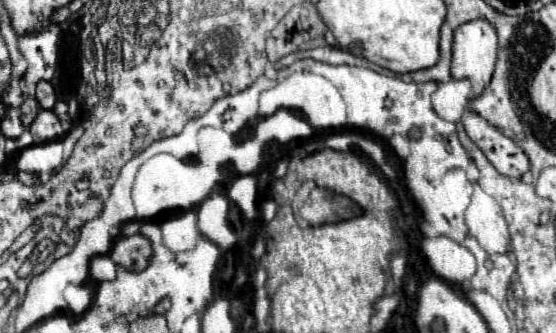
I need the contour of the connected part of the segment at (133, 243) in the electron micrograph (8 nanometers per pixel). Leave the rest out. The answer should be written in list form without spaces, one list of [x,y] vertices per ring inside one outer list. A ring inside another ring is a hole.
[[[135,234],[135,236],[121,236],[109,256],[113,258],[115,264],[131,270],[131,272],[141,272],[149,266],[149,258],[153,256],[153,250],[149,246],[149,238],[145,238],[143,234]]]

